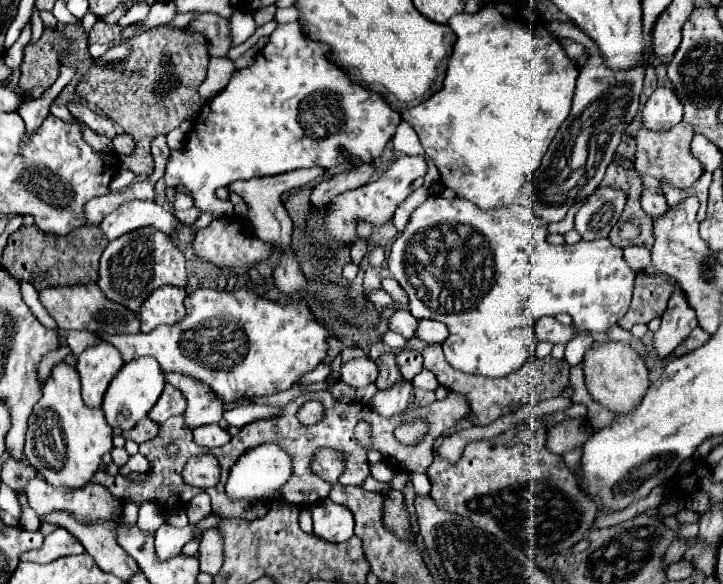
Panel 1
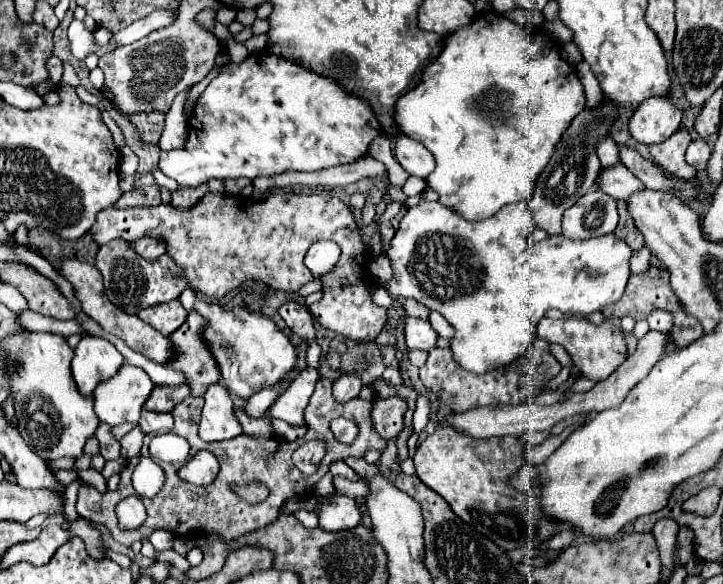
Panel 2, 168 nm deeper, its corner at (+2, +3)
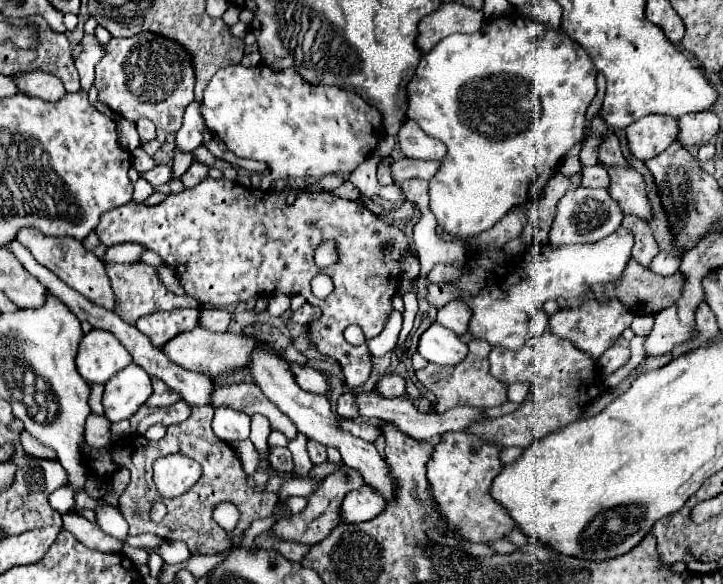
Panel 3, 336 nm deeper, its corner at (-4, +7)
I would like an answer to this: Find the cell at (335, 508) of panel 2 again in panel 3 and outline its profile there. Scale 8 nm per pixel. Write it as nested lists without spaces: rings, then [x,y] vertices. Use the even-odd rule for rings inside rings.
[[[361,485],[361,489],[345,495],[341,509],[345,523],[369,521],[385,509],[385,499],[371,485]]]

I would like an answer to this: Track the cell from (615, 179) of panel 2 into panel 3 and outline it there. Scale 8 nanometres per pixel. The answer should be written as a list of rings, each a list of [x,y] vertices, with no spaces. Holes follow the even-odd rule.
[[[597,163],[593,167],[583,167],[583,179],[581,179],[581,187],[601,187],[605,189],[605,185],[609,185],[609,175],[605,175],[605,165]]]

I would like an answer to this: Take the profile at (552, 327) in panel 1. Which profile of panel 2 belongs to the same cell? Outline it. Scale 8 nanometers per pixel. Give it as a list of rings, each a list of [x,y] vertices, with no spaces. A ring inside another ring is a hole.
[[[543,317],[537,325],[537,335],[541,339],[547,339],[549,343],[559,343],[565,347],[565,351],[571,355],[573,365],[579,369],[581,375],[587,375],[595,383],[607,379],[625,359],[627,359],[627,343],[621,327],[617,321],[605,321],[603,325],[593,325],[585,319],[549,319]]]

